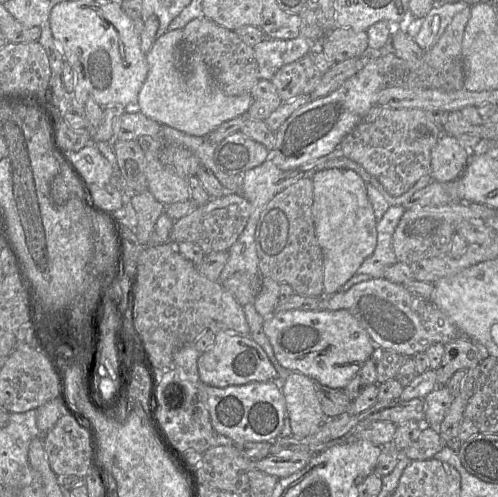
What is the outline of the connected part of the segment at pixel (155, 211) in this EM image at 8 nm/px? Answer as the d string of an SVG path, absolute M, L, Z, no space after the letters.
M150 191L133 194L130 202L138 218L134 234L139 243L146 247L150 244L150 236L166 205L156 200Z

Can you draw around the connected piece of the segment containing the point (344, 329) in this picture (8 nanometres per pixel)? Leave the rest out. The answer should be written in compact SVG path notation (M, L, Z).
M290 310L265 318L263 331L278 362L291 372L304 374L330 388L347 386L379 346L347 310Z

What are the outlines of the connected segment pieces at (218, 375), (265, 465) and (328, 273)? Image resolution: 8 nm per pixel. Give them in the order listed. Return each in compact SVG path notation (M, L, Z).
M234 330L217 332L213 345L201 353L197 364L200 381L219 388L251 382L267 382L278 377L277 370L264 349L249 335L242 335Z
M282 450L255 462L255 469L278 479L288 477L303 469L314 454L307 451Z
M332 168L313 175L312 215L317 241L324 256L324 295L336 293L375 250L377 219L368 199L366 183L353 170Z

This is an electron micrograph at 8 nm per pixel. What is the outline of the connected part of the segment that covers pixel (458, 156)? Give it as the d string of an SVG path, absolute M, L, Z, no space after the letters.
M443 134L431 151L429 176L441 183L457 179L464 171L472 152L457 137Z

